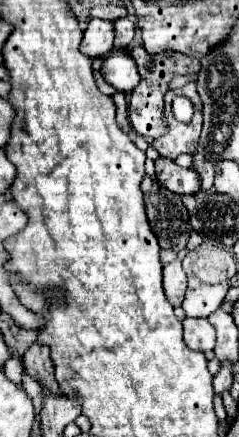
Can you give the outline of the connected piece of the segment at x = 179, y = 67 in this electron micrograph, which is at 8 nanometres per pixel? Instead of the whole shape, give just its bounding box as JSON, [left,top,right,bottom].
[128,46,200,140]

